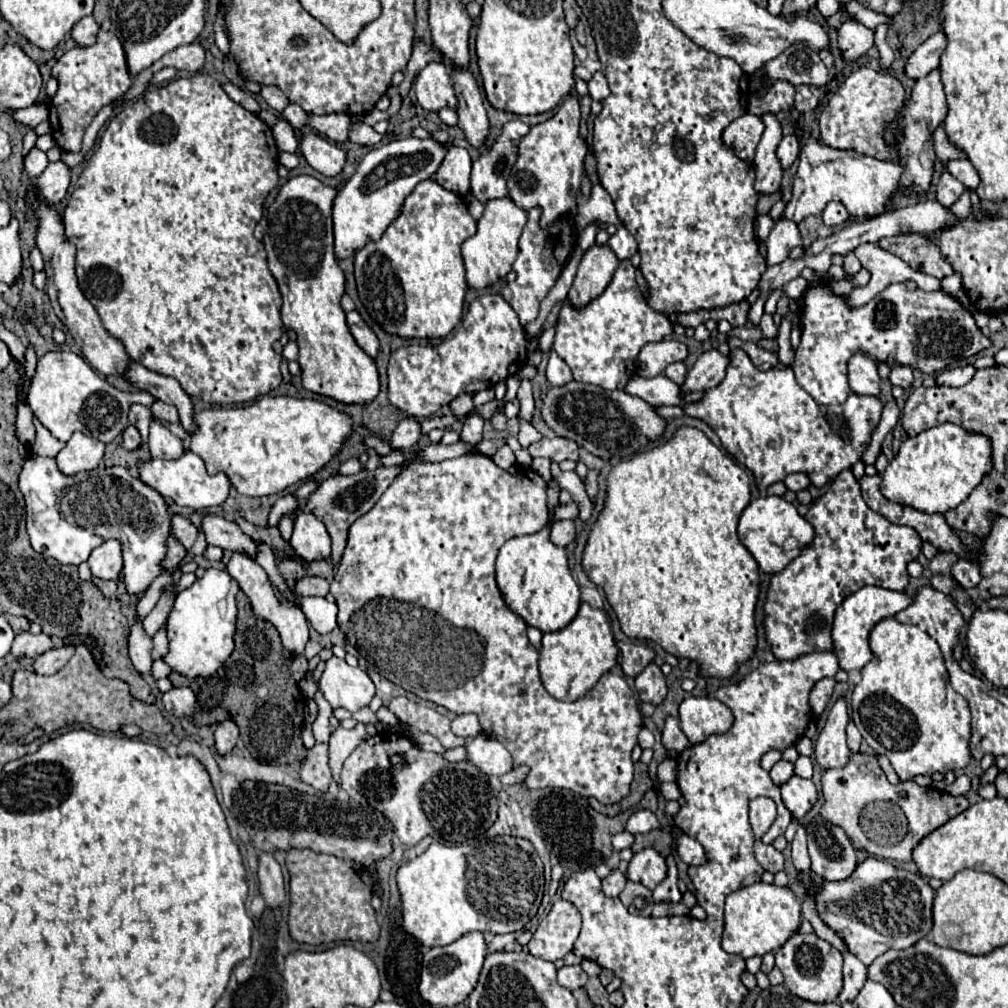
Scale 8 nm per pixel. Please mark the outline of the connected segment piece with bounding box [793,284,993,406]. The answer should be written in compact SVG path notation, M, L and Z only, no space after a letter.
M825 284L807 288L801 308L801 340L795 352L793 372L803 390L807 390L817 404L843 404L851 394L847 377L847 360L853 352L863 350L877 362L887 362L889 366L911 366L925 374L935 374L947 366L957 364L961 358L971 358L977 352L993 346L993 340L985 336L975 324L971 312L947 292L923 292L907 290L905 284L891 284L881 294L877 294L869 304L861 308L849 308L843 296L835 296Z

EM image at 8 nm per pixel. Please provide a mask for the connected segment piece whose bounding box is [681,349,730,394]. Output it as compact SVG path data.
M717 349L701 354L695 366L689 370L687 380L681 386L681 392L703 392L715 388L725 378L725 370L729 363L729 356L721 355Z

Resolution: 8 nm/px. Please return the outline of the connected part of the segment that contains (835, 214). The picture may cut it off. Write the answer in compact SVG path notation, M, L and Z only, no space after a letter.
M831 202L827 208L825 208L825 212L823 212L823 224L825 226L839 226L839 222L845 222L849 218L849 212L845 210L845 206L843 204L839 204L839 202Z

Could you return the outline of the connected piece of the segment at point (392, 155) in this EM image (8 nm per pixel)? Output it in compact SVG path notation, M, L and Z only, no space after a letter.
M433 136L405 138L373 148L357 166L351 180L341 188L333 202L335 226L335 256L347 258L371 240L379 240L389 224L401 214L405 198L421 180L431 180L433 172L441 168L447 148Z

